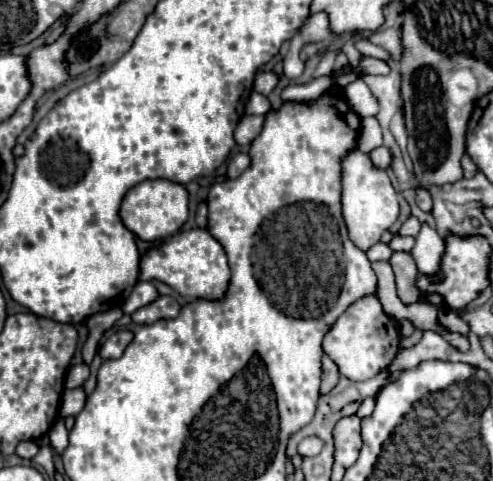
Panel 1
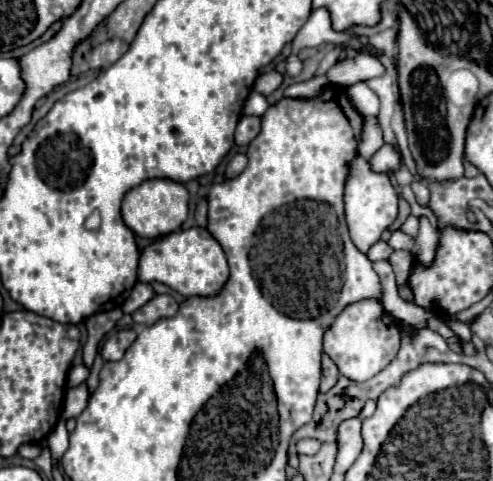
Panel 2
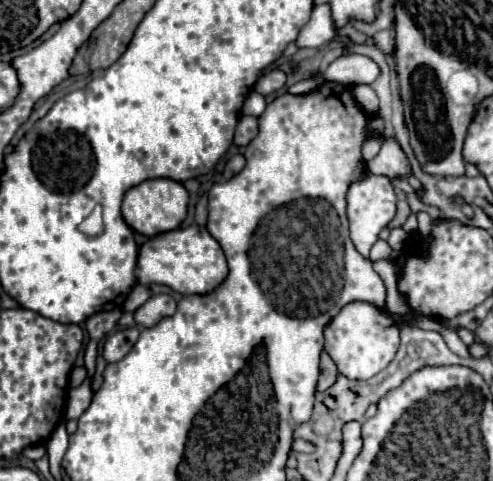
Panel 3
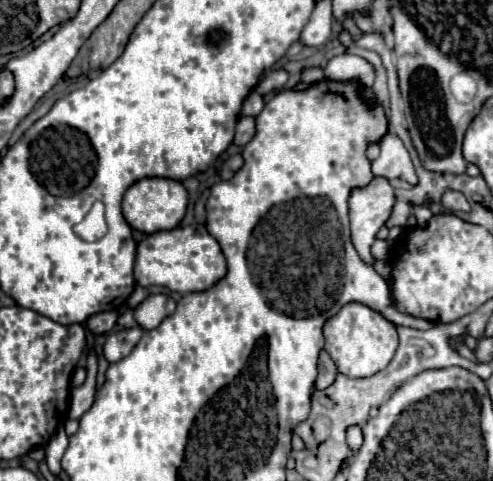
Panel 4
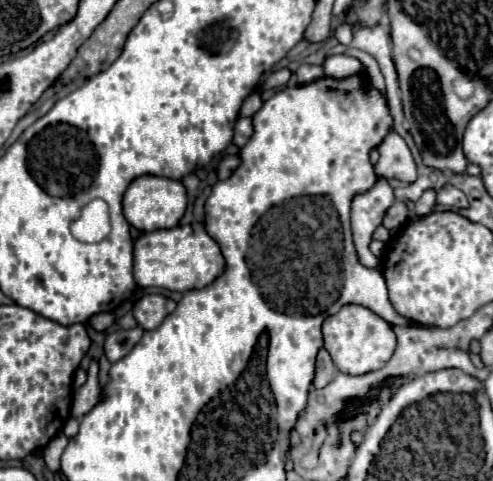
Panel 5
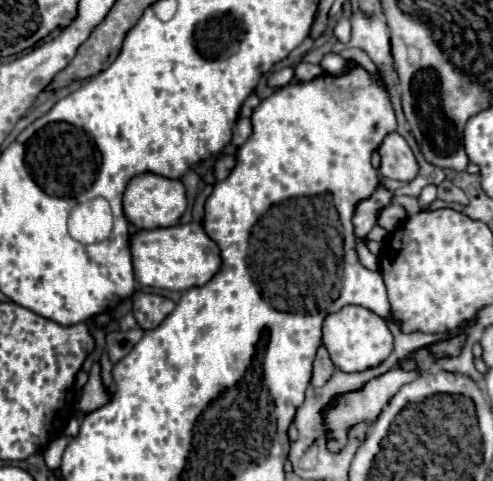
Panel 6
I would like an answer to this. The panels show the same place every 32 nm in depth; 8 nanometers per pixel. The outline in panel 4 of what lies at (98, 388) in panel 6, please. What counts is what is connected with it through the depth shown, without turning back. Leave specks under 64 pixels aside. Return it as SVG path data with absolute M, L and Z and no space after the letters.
M90 354L88 356L88 378L82 386L72 388L72 396L70 396L70 418L80 418L84 412L88 412L96 400L96 377L98 371L97 356Z

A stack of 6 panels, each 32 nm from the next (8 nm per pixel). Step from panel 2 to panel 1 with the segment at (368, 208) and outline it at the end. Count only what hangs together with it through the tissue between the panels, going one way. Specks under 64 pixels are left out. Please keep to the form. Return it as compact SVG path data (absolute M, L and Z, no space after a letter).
M358 148L344 158L344 180L342 180L342 212L348 226L350 240L366 252L370 246L380 242L384 230L388 230L398 218L398 192L394 190L388 172L374 168L372 160Z

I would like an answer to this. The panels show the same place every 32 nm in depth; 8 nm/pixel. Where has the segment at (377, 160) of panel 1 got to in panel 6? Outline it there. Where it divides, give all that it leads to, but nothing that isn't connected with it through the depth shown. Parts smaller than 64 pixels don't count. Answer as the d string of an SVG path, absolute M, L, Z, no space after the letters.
M390 132L378 148L382 158L380 174L396 180L414 180L418 174L418 162L408 146L408 142L398 134Z

